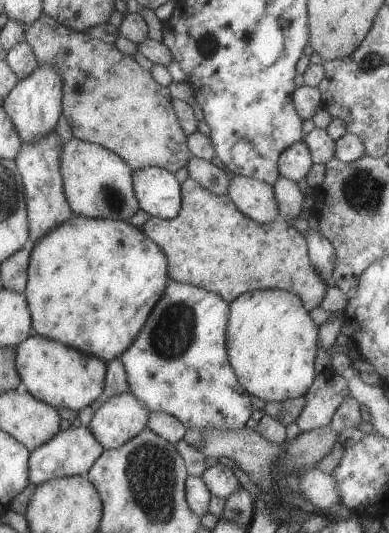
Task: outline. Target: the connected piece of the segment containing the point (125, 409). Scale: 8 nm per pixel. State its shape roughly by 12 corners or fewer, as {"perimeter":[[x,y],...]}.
{"perimeter":[[129,391],[100,401],[87,428],[104,450],[145,428]]}

